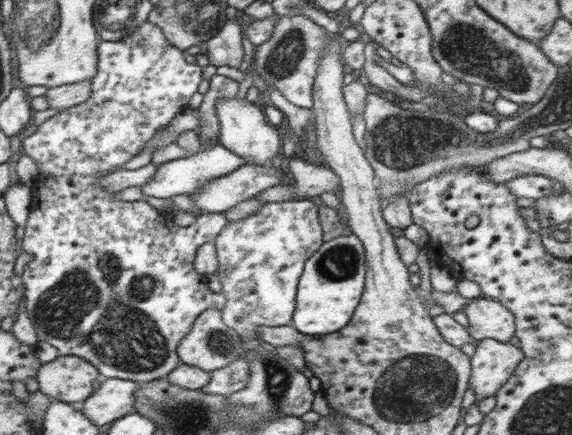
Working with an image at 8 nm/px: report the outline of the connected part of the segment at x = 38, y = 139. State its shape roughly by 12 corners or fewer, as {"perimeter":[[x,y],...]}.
{"perimeter":[[160,26],[100,41],[88,100],[22,138],[39,341],[102,379],[181,364],[187,227],[103,179],[208,74]]}

